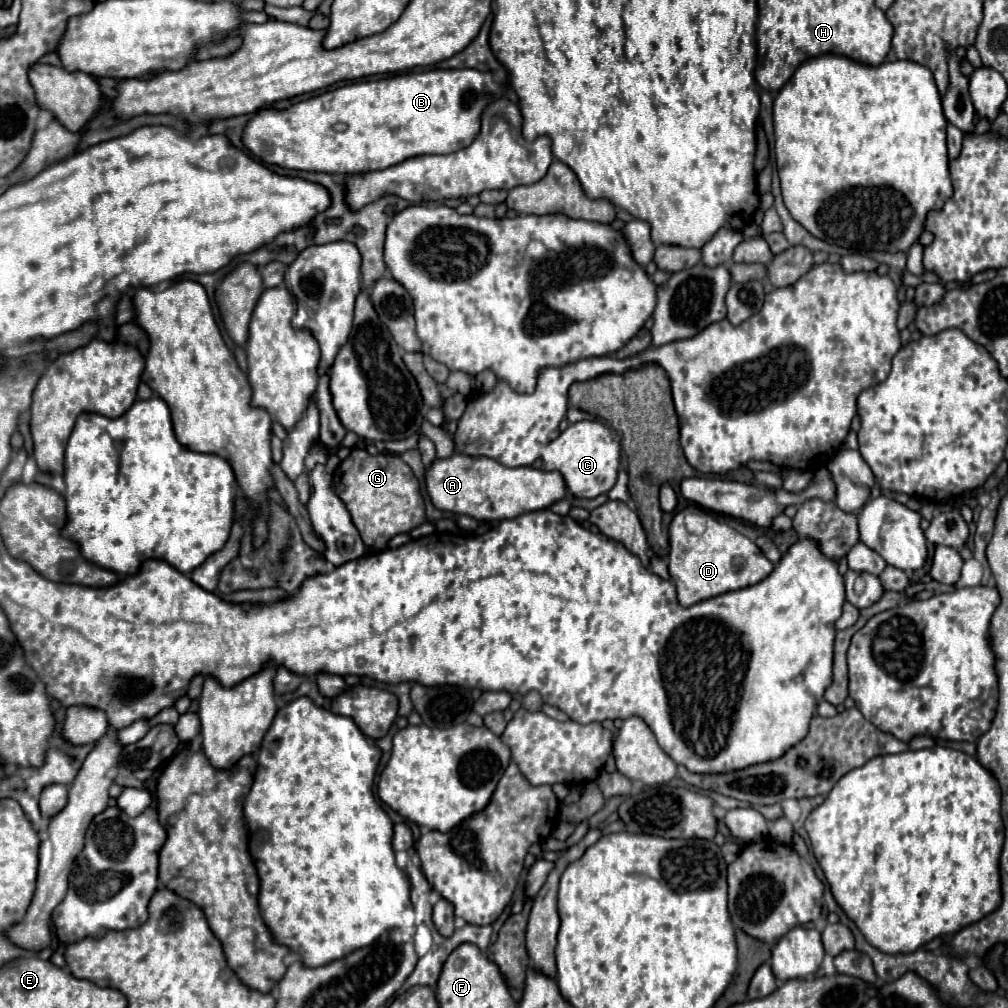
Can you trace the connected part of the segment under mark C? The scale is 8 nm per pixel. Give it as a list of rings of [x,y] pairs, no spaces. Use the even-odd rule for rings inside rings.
[[[578,421],[572,423],[566,431],[560,433],[554,441],[550,441],[542,449],[542,461],[546,471],[560,471],[566,487],[574,497],[594,499],[602,493],[608,493],[618,477],[620,465],[620,449],[616,441],[612,441],[610,431],[600,421]]]

